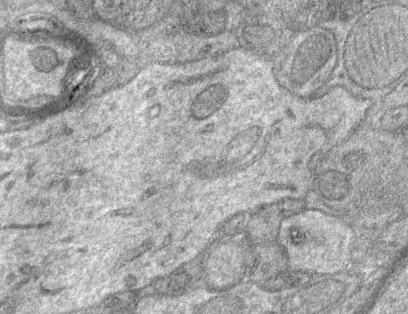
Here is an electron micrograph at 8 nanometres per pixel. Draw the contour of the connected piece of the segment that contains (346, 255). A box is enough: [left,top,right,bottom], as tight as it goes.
[276,208,355,274]

